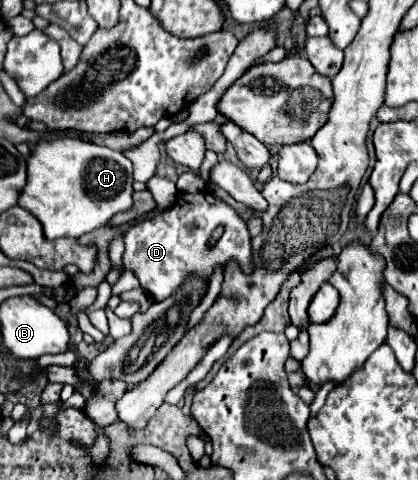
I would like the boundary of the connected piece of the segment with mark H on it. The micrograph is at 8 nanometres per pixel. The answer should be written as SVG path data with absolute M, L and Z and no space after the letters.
M54 139L54 141L40 141L32 147L28 163L28 181L20 189L18 205L26 211L30 211L42 225L46 239L76 239L84 233L90 233L102 225L108 223L108 219L118 213L126 211L132 205L132 161L110 147L86 143L80 139Z

